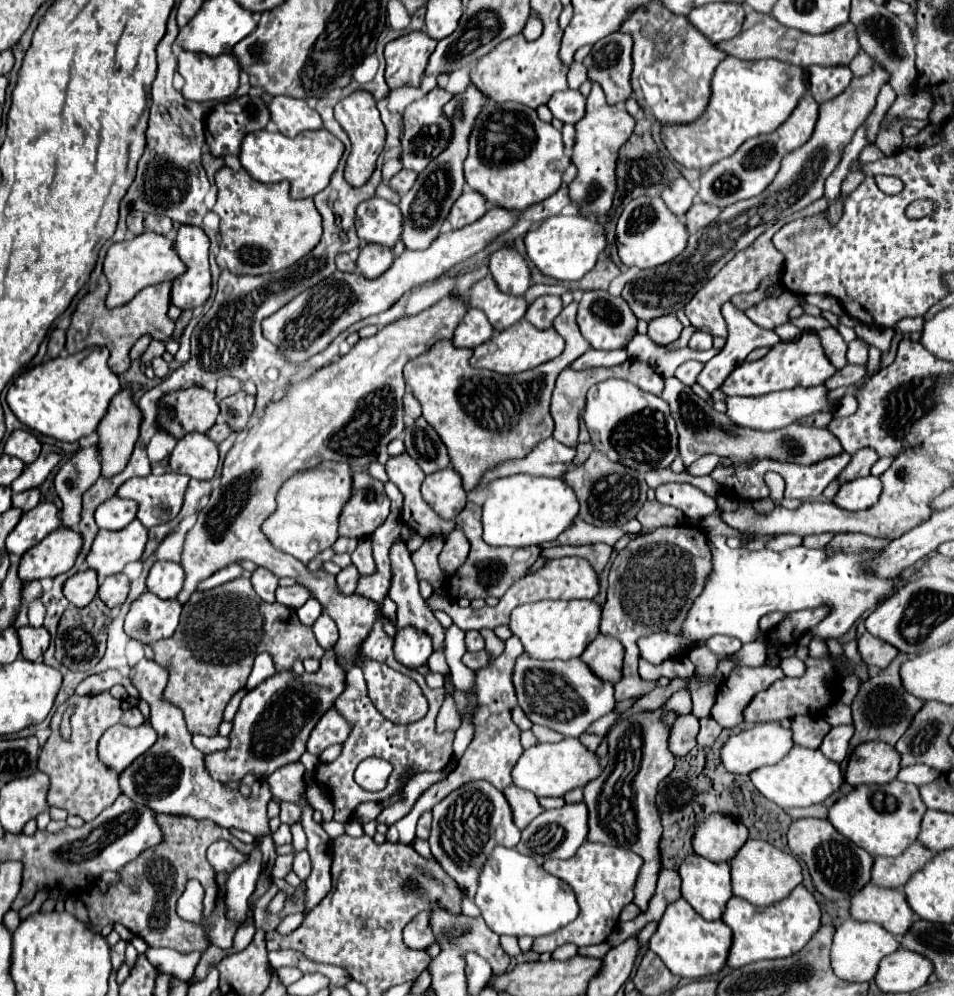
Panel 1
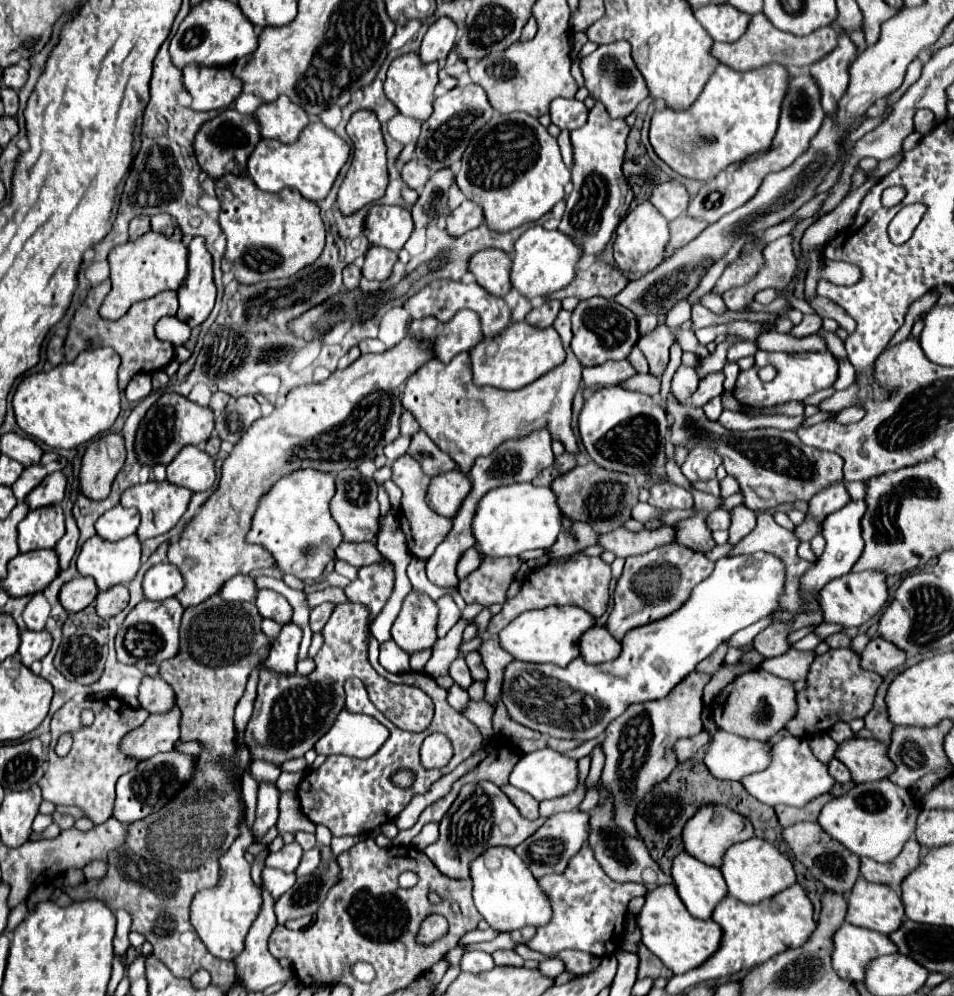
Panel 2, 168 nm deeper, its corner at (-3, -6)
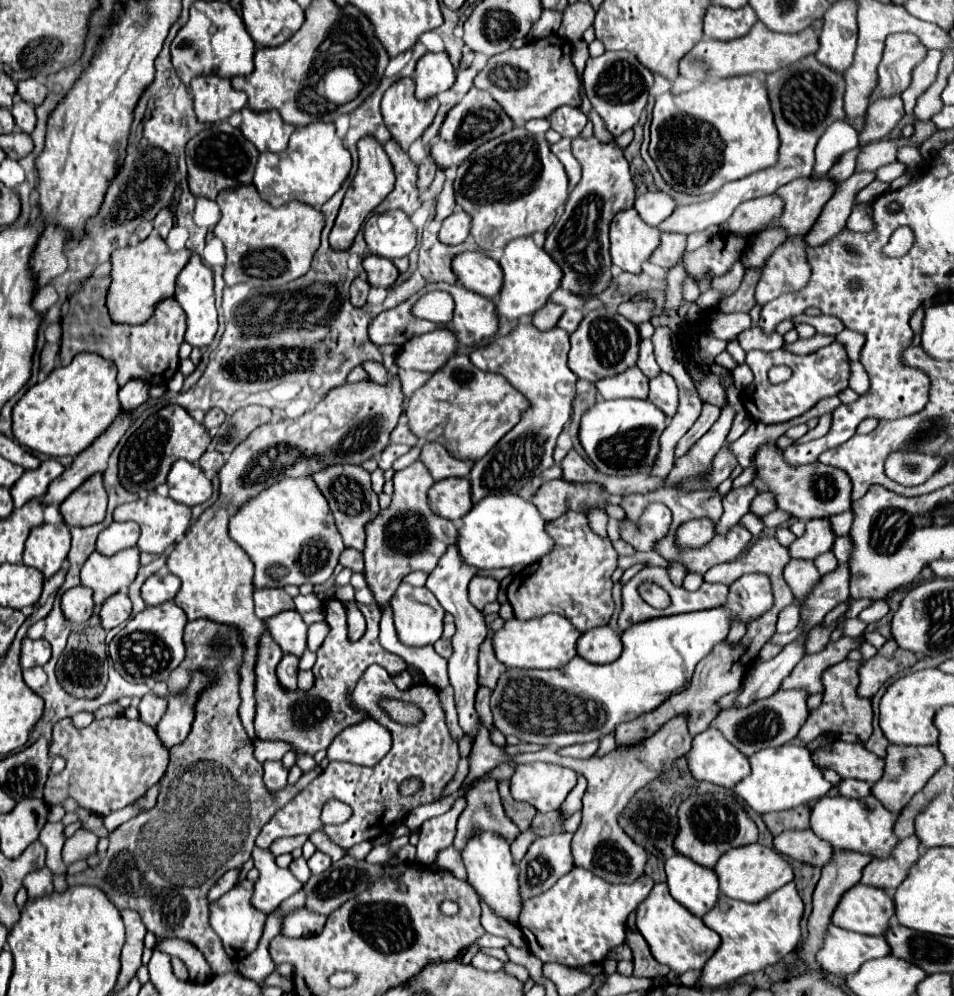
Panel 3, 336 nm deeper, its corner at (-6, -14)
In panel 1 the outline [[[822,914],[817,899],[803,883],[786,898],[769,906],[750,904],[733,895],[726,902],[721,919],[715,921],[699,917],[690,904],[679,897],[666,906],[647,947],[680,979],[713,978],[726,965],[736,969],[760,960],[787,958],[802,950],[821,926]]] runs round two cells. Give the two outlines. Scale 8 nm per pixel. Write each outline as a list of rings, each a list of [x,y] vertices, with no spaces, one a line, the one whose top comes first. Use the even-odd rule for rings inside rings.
[[[803,883],[798,884],[786,898],[769,904],[758,906],[733,895],[722,913],[722,922],[732,930],[732,946],[728,950],[727,965],[730,969],[741,968],[751,962],[787,958],[806,947],[812,935],[821,926],[823,911],[817,899]]]
[[[677,898],[666,906],[662,918],[657,921],[654,934],[647,947],[655,952],[672,974],[680,979],[695,980],[713,978],[727,965],[728,950],[732,946],[732,930],[722,919],[707,921],[699,917],[684,898]]]

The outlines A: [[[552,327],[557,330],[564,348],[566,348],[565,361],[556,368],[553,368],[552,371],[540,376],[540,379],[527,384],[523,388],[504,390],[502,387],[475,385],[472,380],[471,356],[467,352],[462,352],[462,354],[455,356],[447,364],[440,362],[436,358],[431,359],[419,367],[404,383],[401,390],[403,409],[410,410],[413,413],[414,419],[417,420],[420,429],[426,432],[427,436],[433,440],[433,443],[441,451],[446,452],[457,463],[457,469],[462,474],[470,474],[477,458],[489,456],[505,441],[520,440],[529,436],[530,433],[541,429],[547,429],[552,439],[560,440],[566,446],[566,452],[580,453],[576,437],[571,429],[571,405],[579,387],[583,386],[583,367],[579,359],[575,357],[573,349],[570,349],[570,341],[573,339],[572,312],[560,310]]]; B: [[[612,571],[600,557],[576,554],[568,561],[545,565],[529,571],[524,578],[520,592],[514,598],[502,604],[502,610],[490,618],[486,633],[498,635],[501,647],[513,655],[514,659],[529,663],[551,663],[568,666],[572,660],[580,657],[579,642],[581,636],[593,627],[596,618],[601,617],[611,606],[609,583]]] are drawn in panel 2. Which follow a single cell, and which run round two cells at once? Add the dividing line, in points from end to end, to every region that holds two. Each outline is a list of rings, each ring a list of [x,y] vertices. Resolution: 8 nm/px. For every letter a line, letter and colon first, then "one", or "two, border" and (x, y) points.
A: one
B: two, border (595, 618), (588, 611), (577, 605), (547, 605), (542, 608), (522, 611), (498, 635)

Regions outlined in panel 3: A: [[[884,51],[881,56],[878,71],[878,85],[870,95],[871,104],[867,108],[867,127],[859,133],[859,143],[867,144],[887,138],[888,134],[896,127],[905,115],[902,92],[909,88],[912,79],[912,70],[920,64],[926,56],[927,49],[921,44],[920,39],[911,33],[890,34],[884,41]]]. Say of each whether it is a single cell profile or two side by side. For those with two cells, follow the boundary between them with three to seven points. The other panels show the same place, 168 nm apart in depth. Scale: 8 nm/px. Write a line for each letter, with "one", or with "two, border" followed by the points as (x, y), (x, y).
A: two, border (901, 94), (894, 92), (891, 95), (882, 96), (871, 103)

